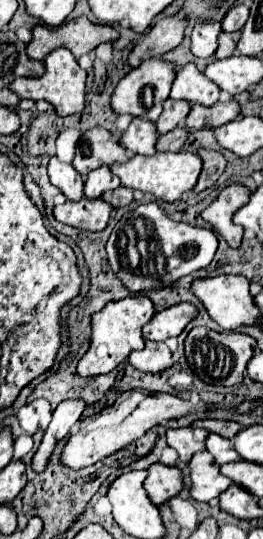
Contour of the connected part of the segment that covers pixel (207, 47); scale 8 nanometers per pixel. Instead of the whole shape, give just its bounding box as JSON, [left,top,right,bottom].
[192,21,222,57]

